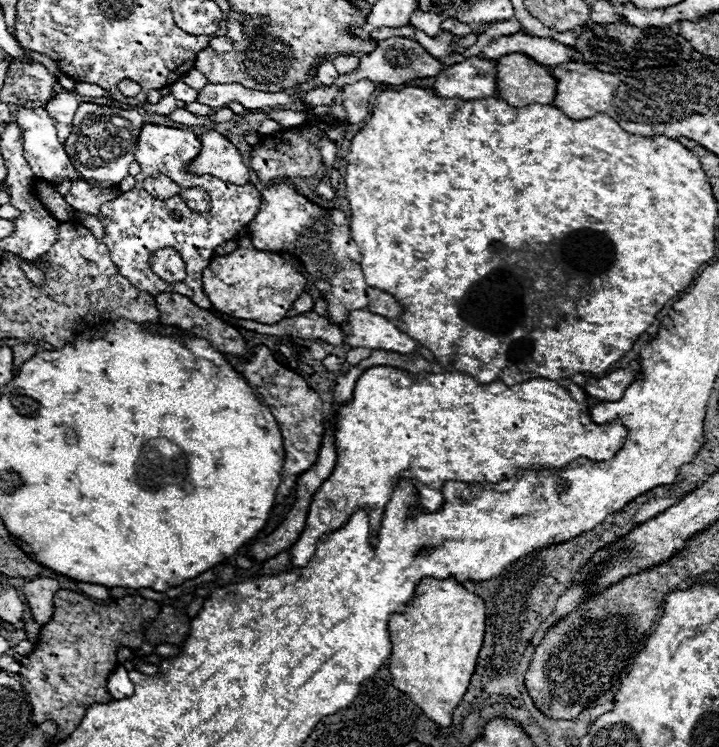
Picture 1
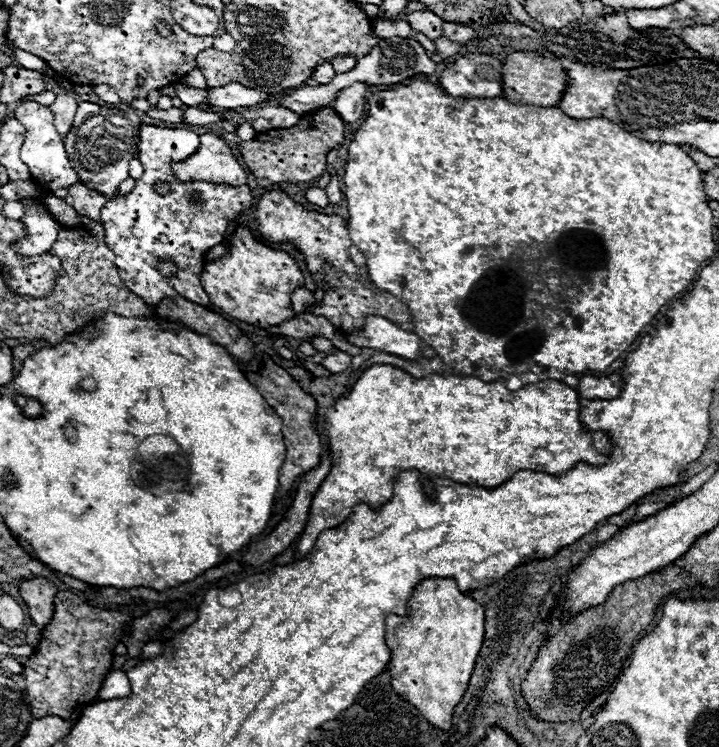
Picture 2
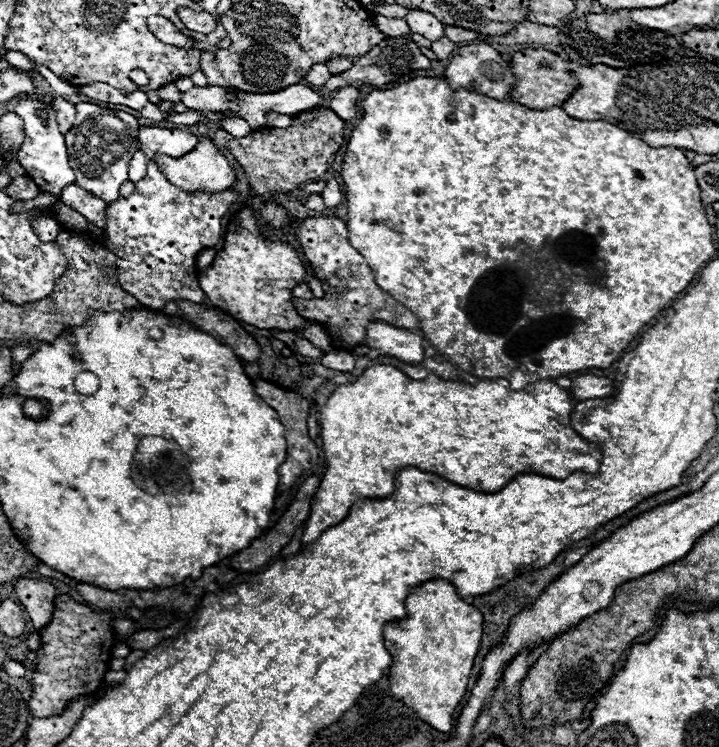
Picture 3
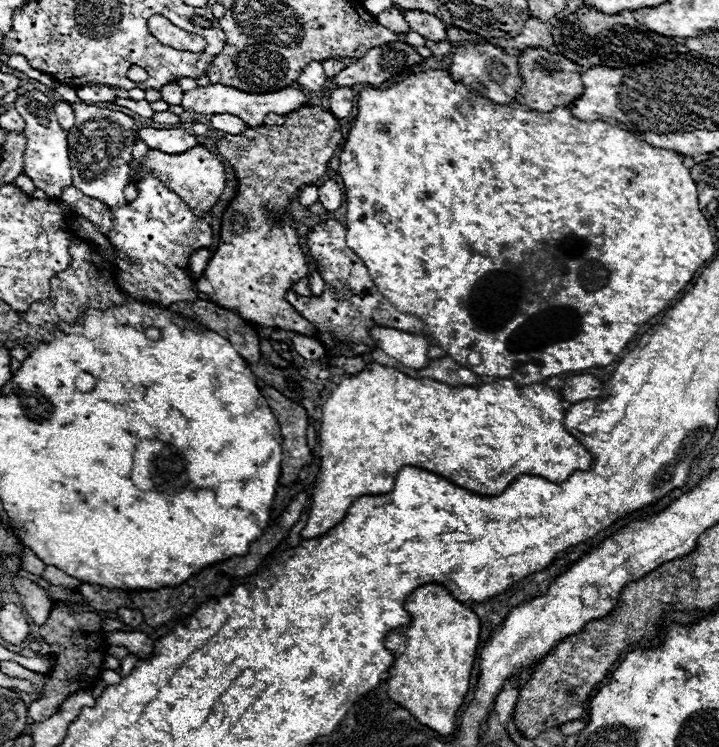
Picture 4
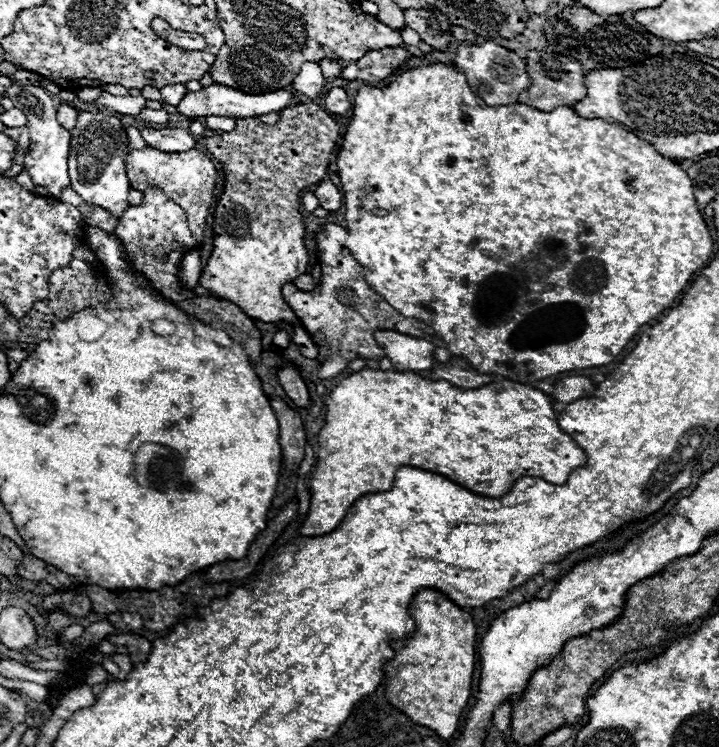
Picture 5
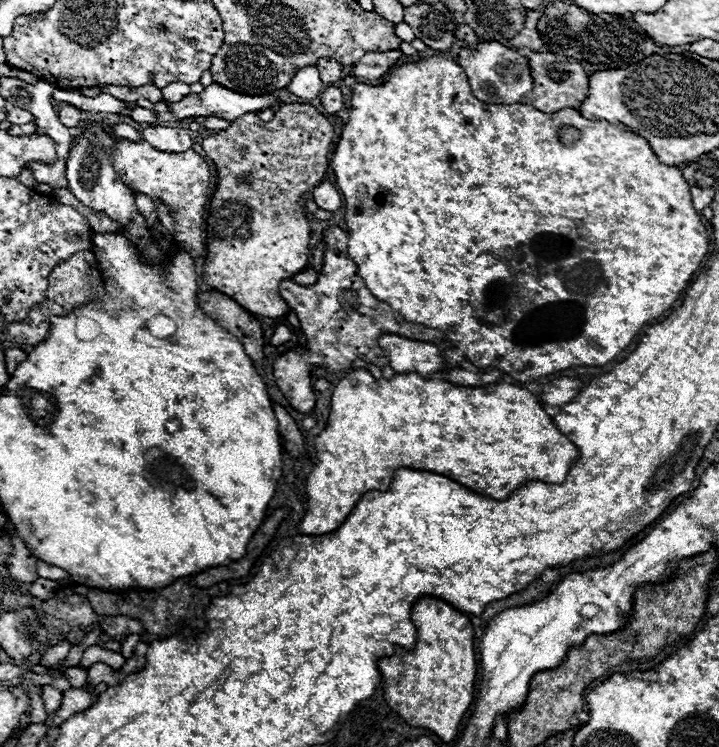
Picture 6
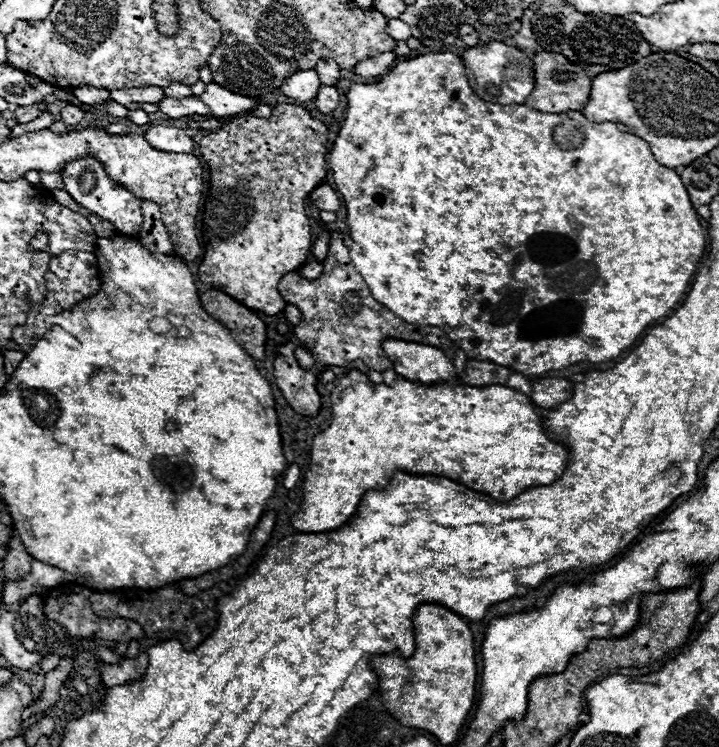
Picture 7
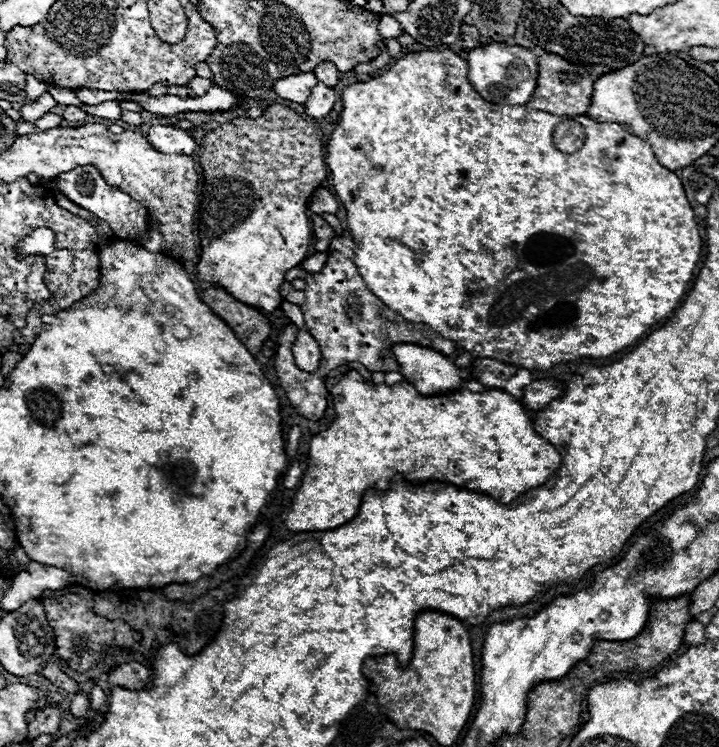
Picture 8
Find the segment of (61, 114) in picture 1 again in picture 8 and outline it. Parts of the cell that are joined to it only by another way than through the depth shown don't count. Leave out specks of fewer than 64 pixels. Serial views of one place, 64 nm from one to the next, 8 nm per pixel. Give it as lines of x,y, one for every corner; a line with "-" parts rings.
70,106
70,108
66,108
64,114
62,114
62,118
68,120
68,122
82,122
82,120
86,120
86,116
88,116
88,114
86,114
82,108
78,108
78,106

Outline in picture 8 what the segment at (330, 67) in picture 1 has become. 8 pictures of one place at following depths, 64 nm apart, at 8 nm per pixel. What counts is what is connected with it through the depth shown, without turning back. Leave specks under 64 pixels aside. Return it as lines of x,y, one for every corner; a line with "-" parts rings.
302,72
302,74
296,74
296,76
286,76
286,78
280,78
272,84
272,90
284,98
284,100
290,100
290,102
298,102
298,104
304,104
308,94
310,94
310,88
316,84
316,76
314,72

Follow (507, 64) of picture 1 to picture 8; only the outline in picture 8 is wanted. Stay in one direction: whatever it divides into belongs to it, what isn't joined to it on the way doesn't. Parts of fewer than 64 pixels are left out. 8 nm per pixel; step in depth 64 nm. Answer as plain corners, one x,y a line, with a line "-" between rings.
544,52
538,58
536,92
532,94
532,98
526,106
536,108
536,110
544,110
544,112
550,112
556,116
580,116
580,114
586,116
588,106
592,102
592,92
594,92
594,78
584,68
574,66
556,54

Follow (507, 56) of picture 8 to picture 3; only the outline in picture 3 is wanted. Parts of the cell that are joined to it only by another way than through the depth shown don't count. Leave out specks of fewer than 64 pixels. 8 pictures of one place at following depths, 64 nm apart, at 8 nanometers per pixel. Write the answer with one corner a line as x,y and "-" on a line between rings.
470,44
470,46
456,48
444,76
452,88
466,88
468,92
484,94
494,100
510,98
510,92
514,88
514,74
512,74
510,60
504,58
488,44

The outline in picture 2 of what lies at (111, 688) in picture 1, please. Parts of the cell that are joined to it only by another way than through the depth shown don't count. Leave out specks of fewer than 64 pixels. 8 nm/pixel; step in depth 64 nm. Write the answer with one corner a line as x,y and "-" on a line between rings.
114,670
104,680
98,698
116,698
116,696
126,696
128,692
130,692
130,686
128,686
126,674
122,670

